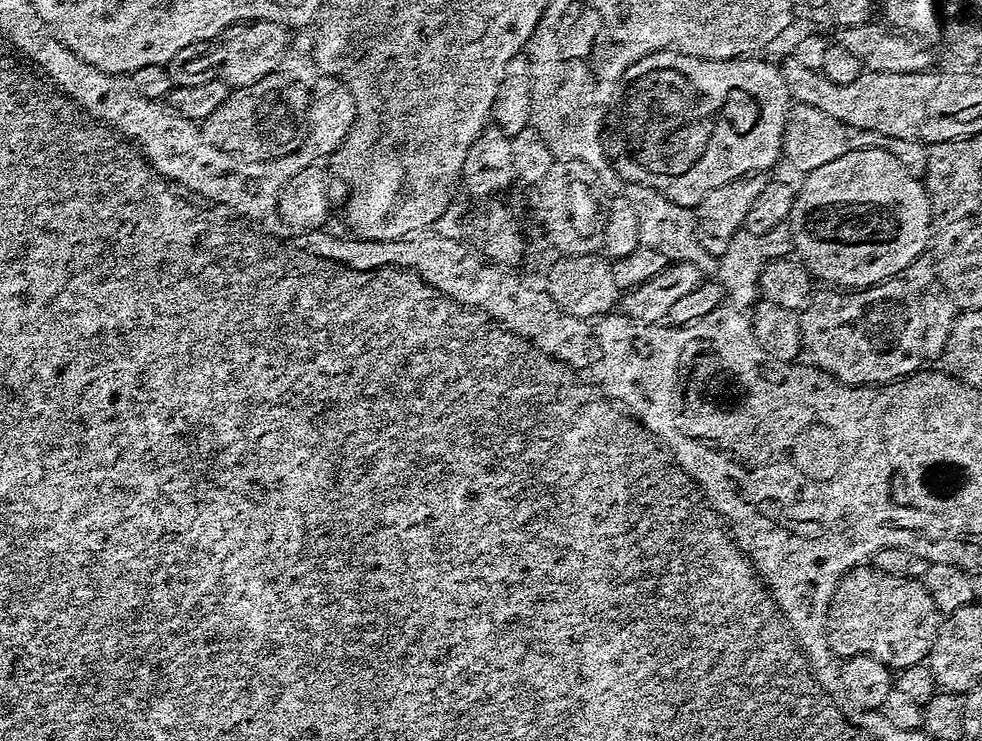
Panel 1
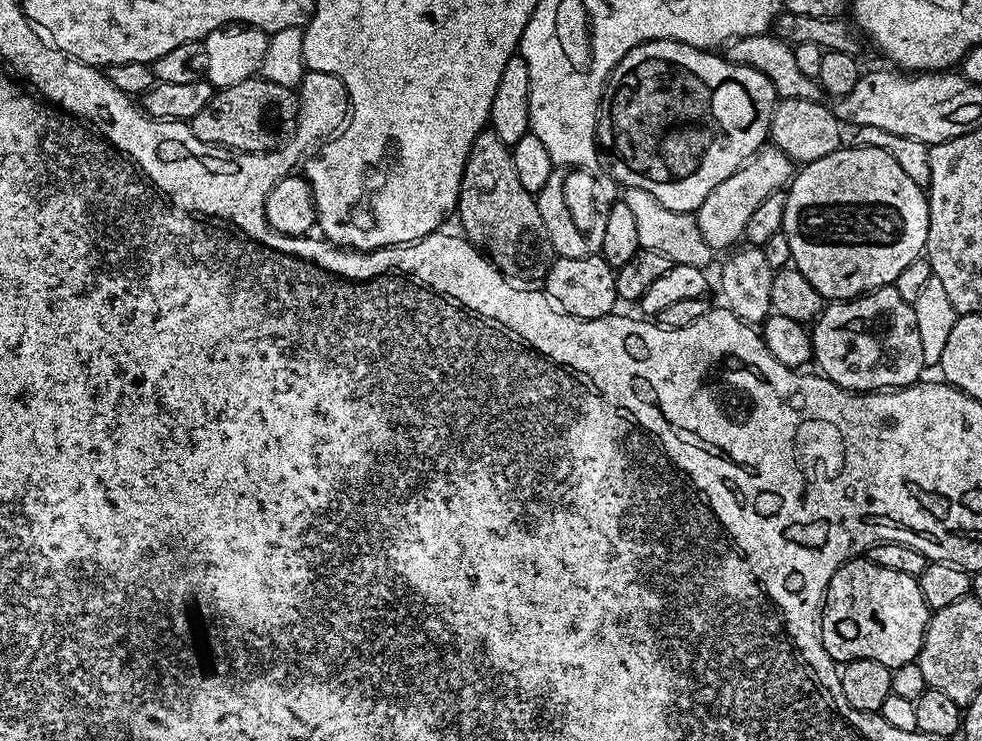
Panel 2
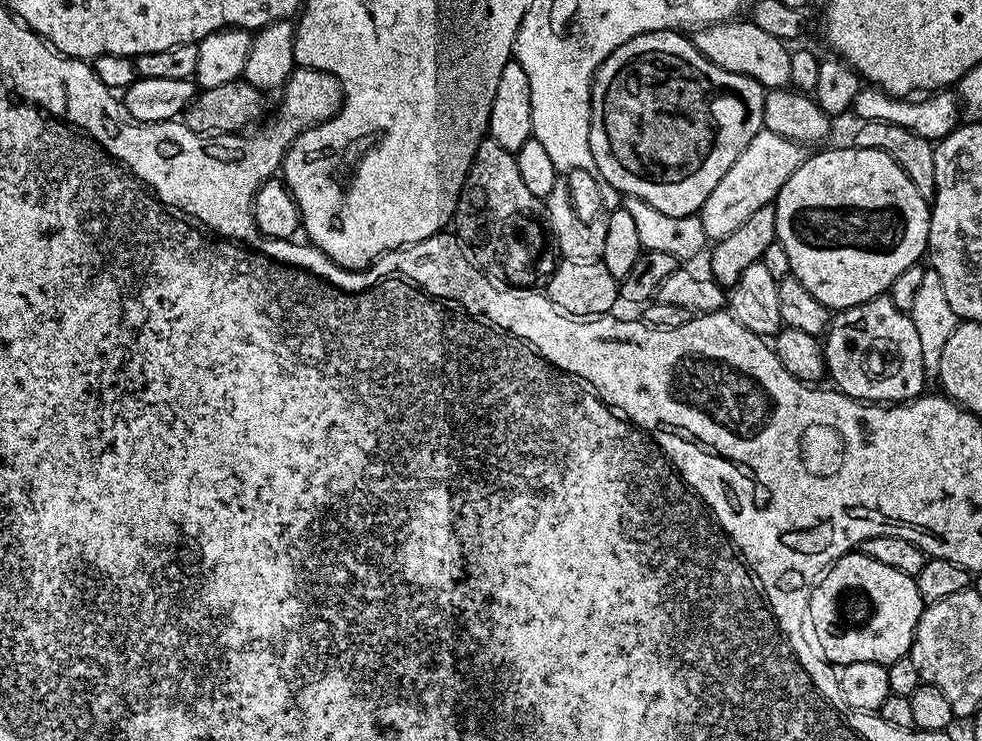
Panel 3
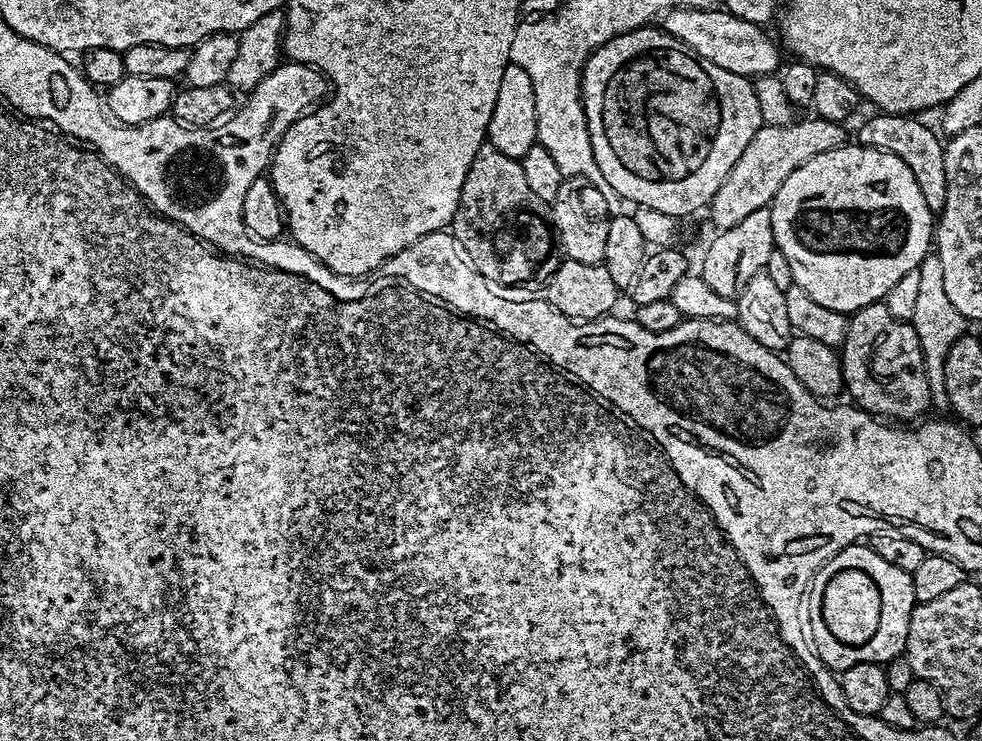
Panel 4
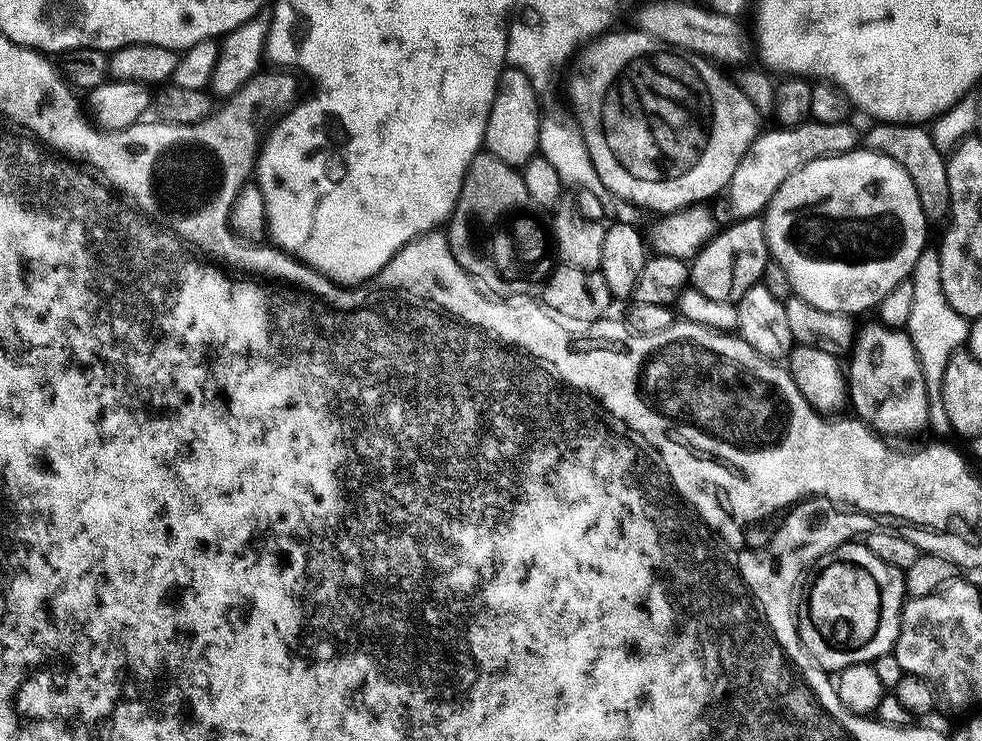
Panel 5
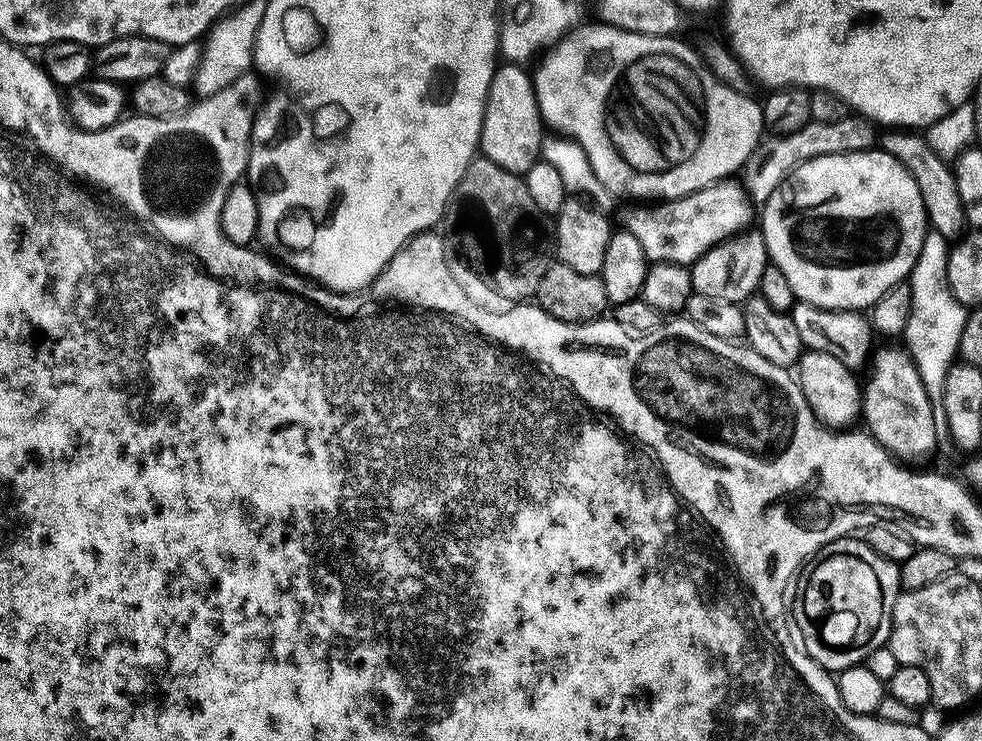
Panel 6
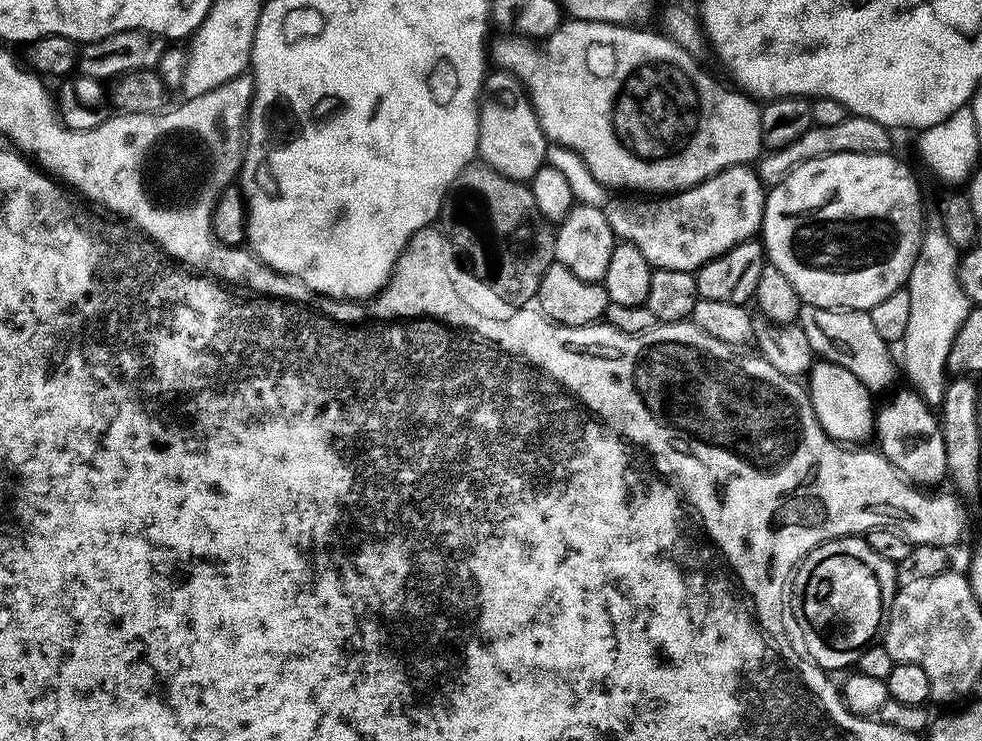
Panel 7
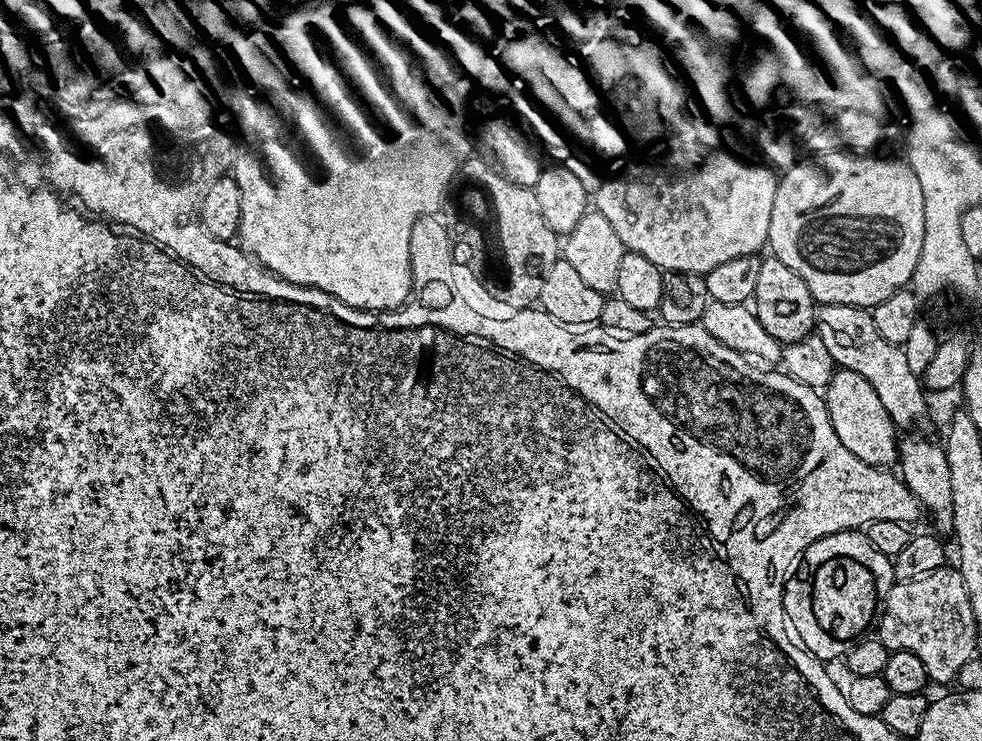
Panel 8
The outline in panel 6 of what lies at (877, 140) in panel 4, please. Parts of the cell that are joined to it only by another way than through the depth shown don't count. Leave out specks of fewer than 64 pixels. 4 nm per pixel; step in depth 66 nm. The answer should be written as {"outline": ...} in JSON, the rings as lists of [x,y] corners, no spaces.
{"outline":[[[888,130],[885,132],[888,133],[885,136],[883,133],[882,136],[883,151],[890,153],[895,160],[900,160],[902,166],[906,166],[906,170],[917,182],[923,182],[920,184],[920,193],[924,199],[924,209],[928,212],[931,231],[946,241],[959,241],[966,232],[964,200],[958,194],[956,177],[950,174],[949,165],[937,156],[923,135],[912,130]]]}

